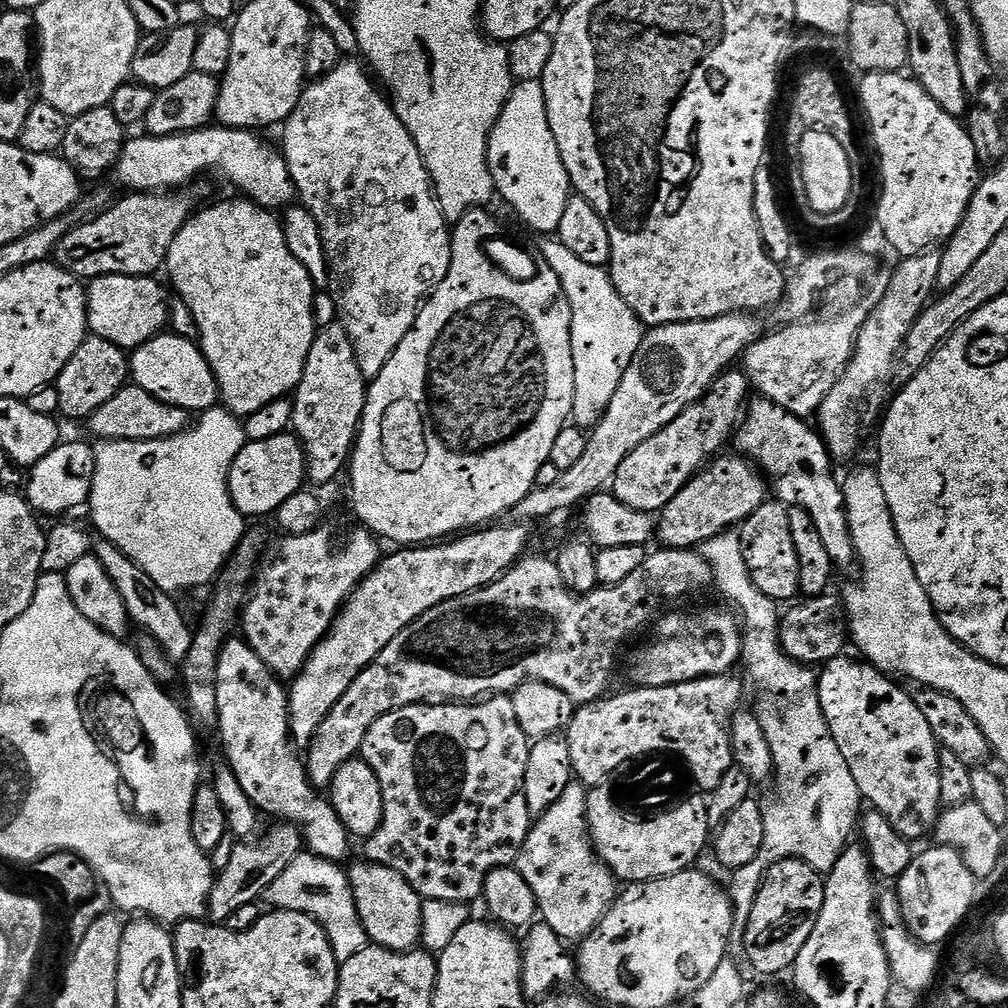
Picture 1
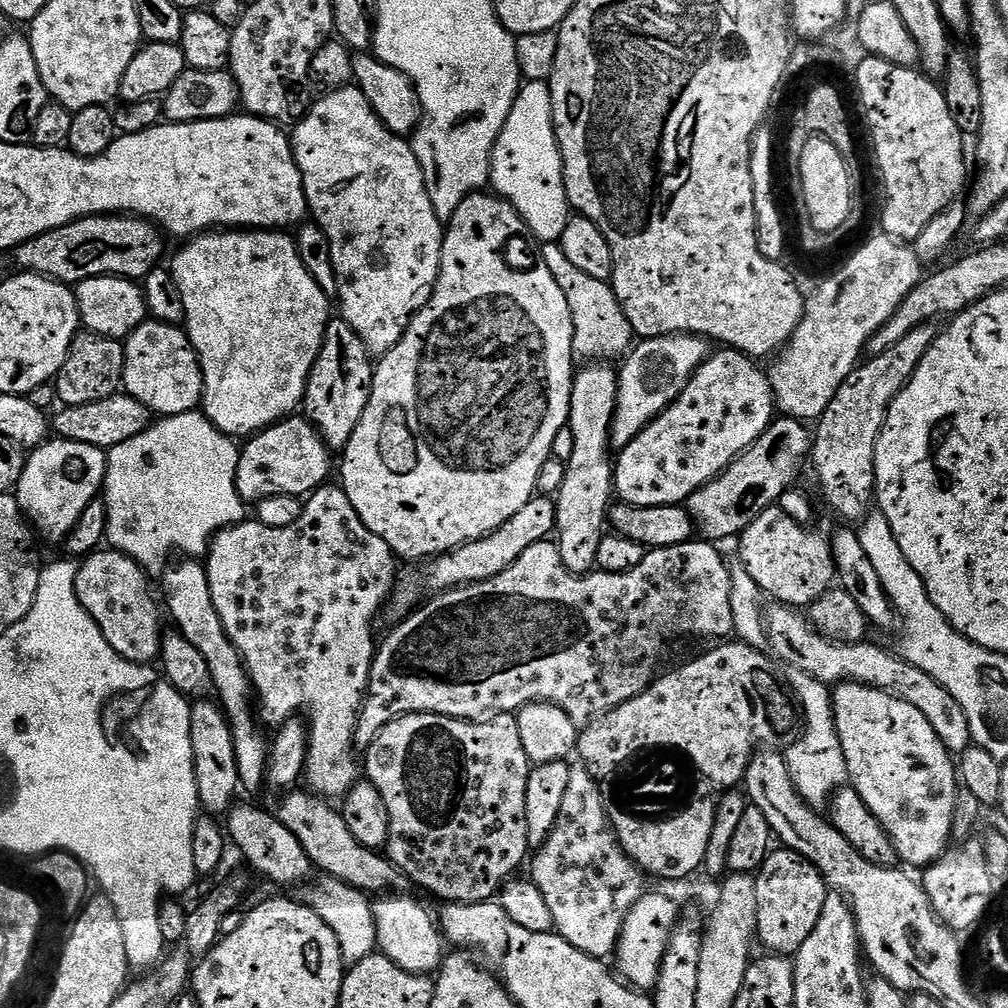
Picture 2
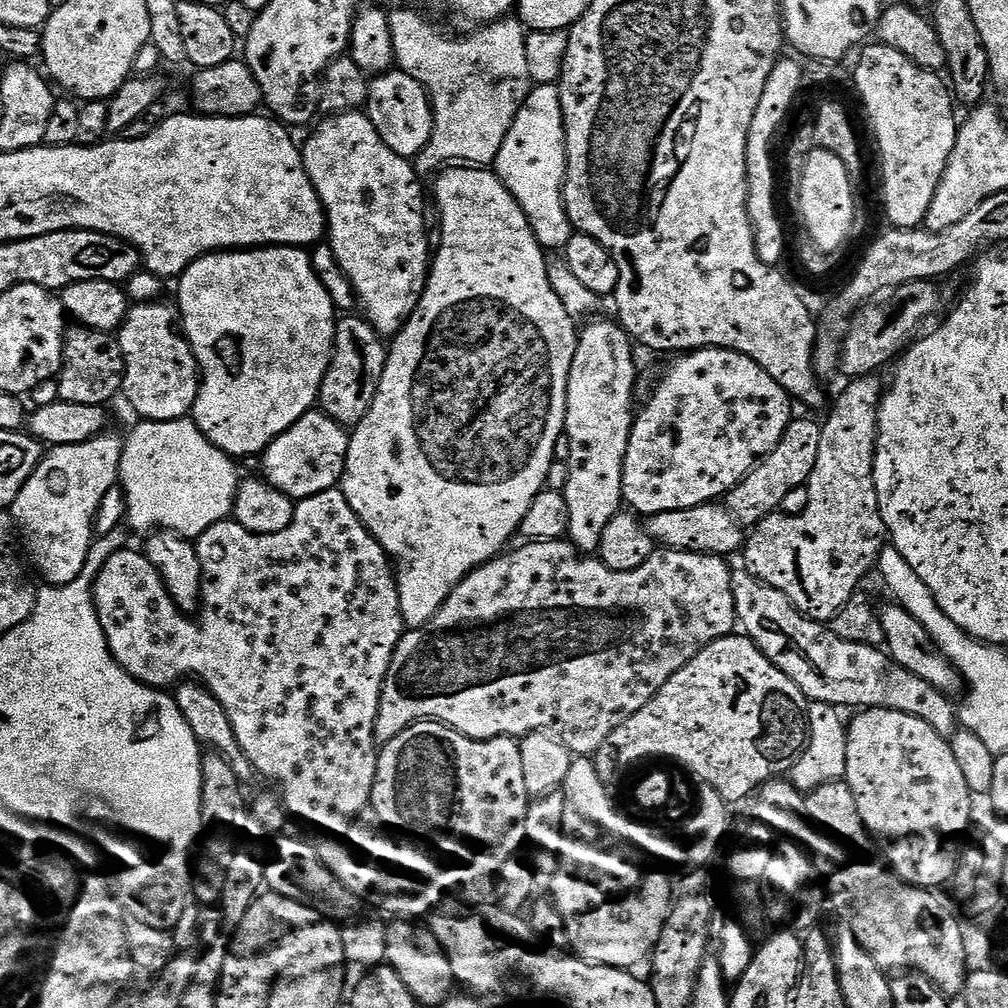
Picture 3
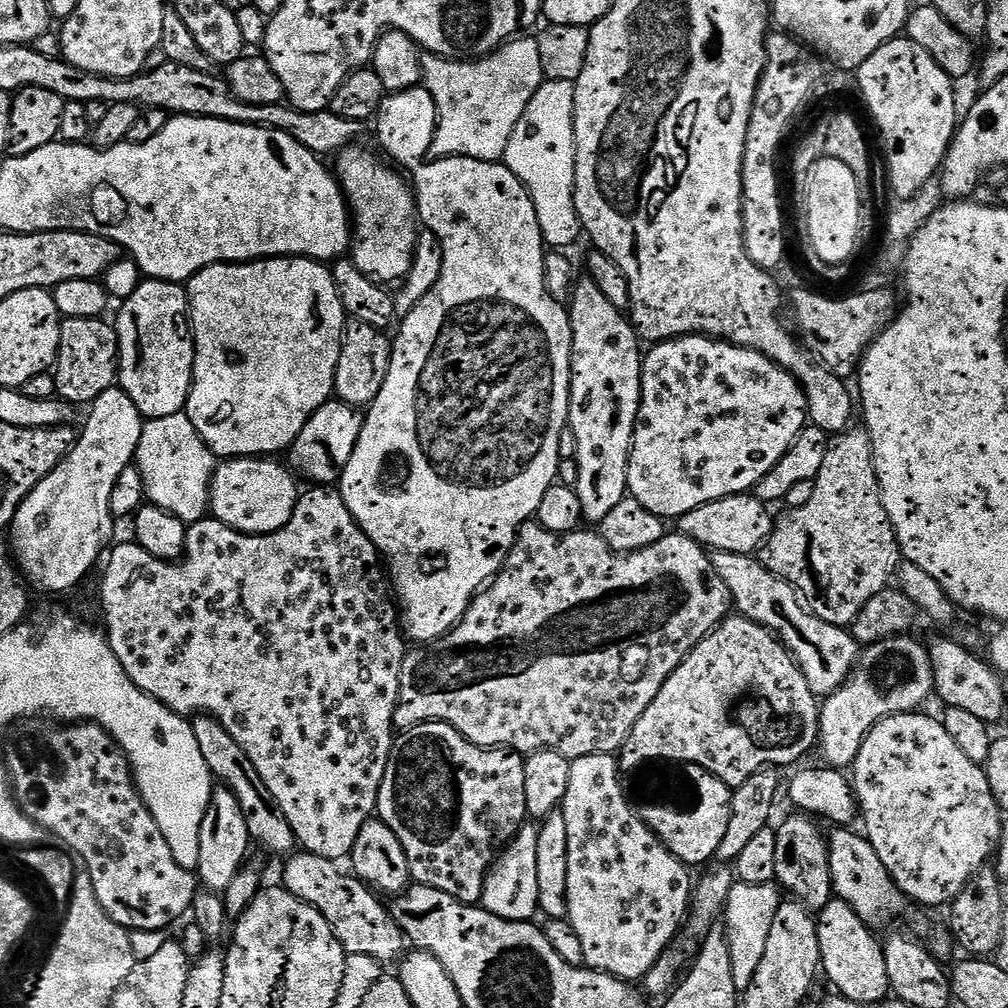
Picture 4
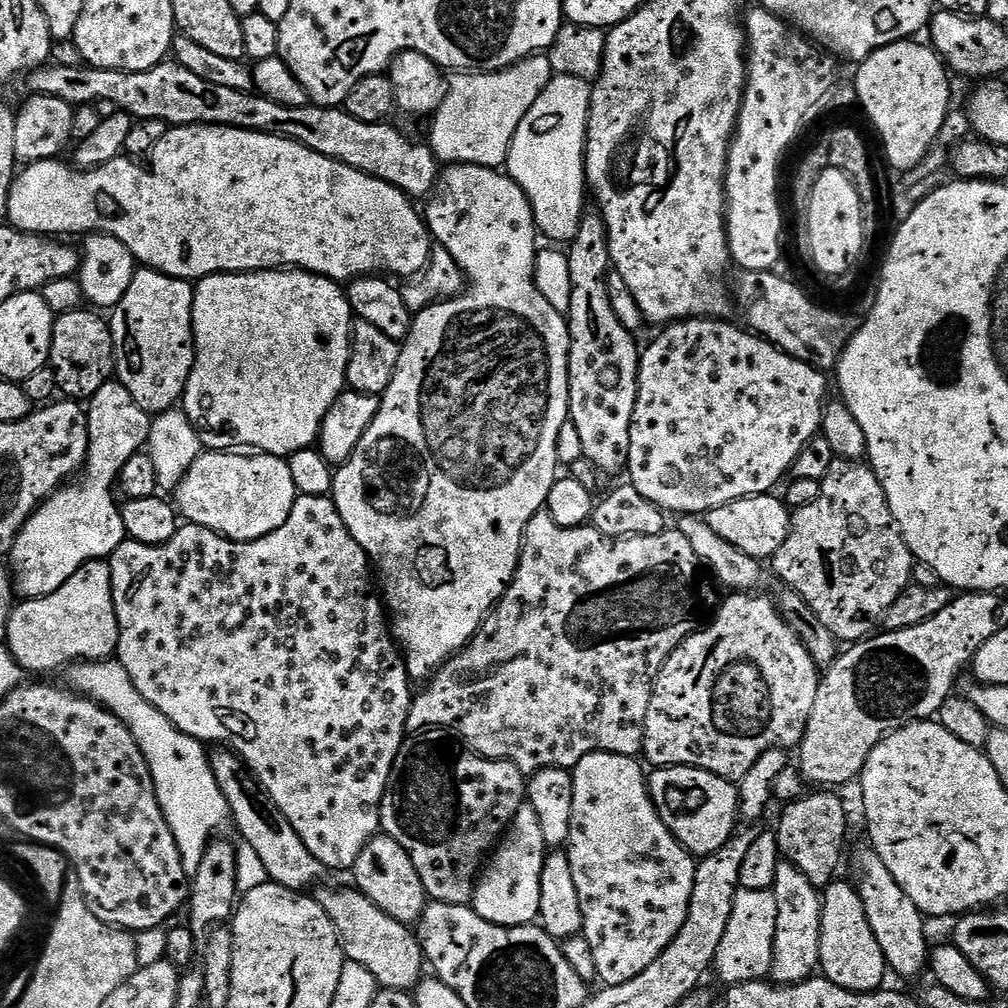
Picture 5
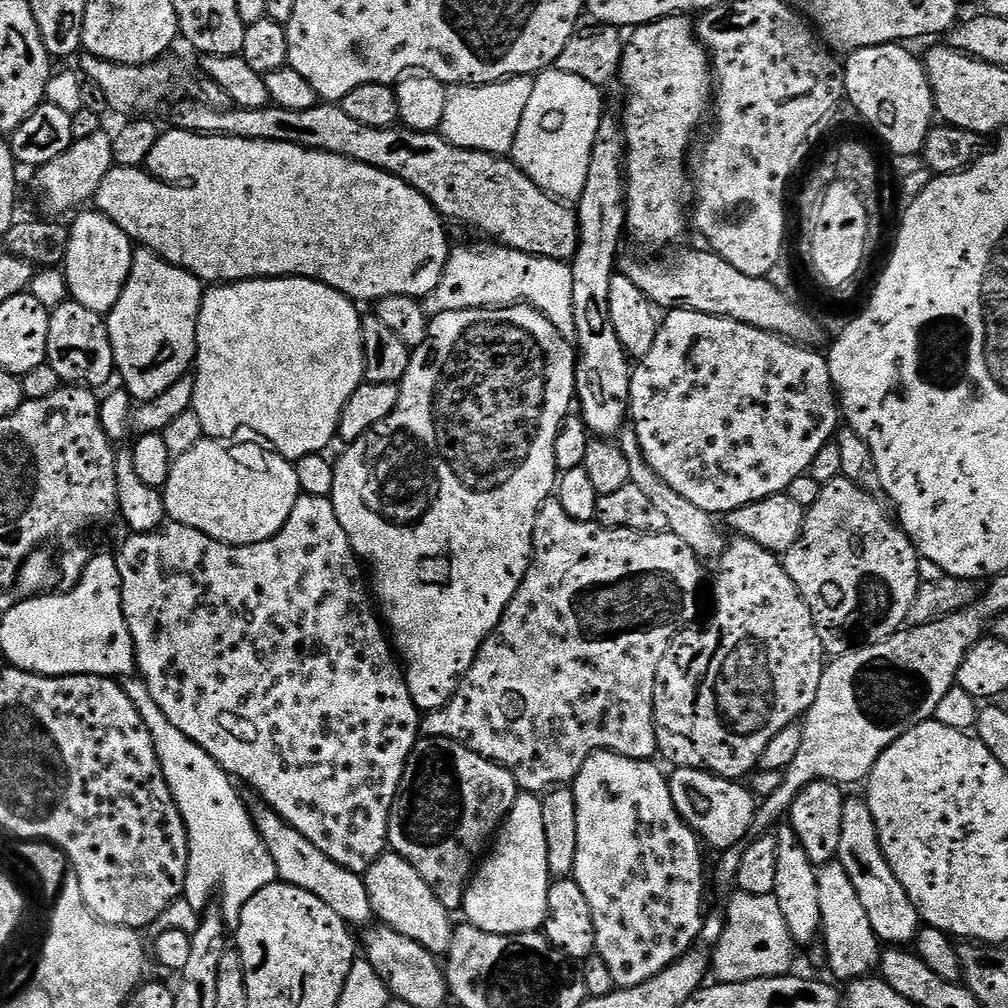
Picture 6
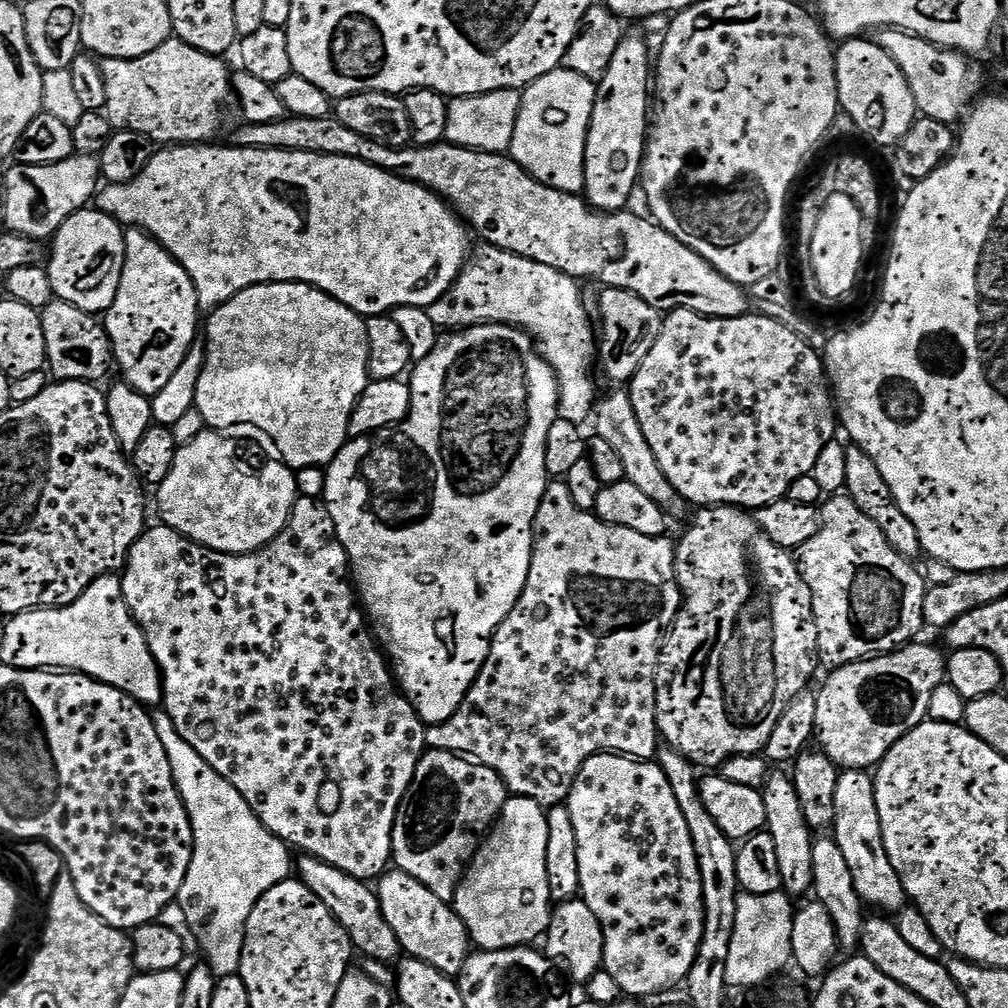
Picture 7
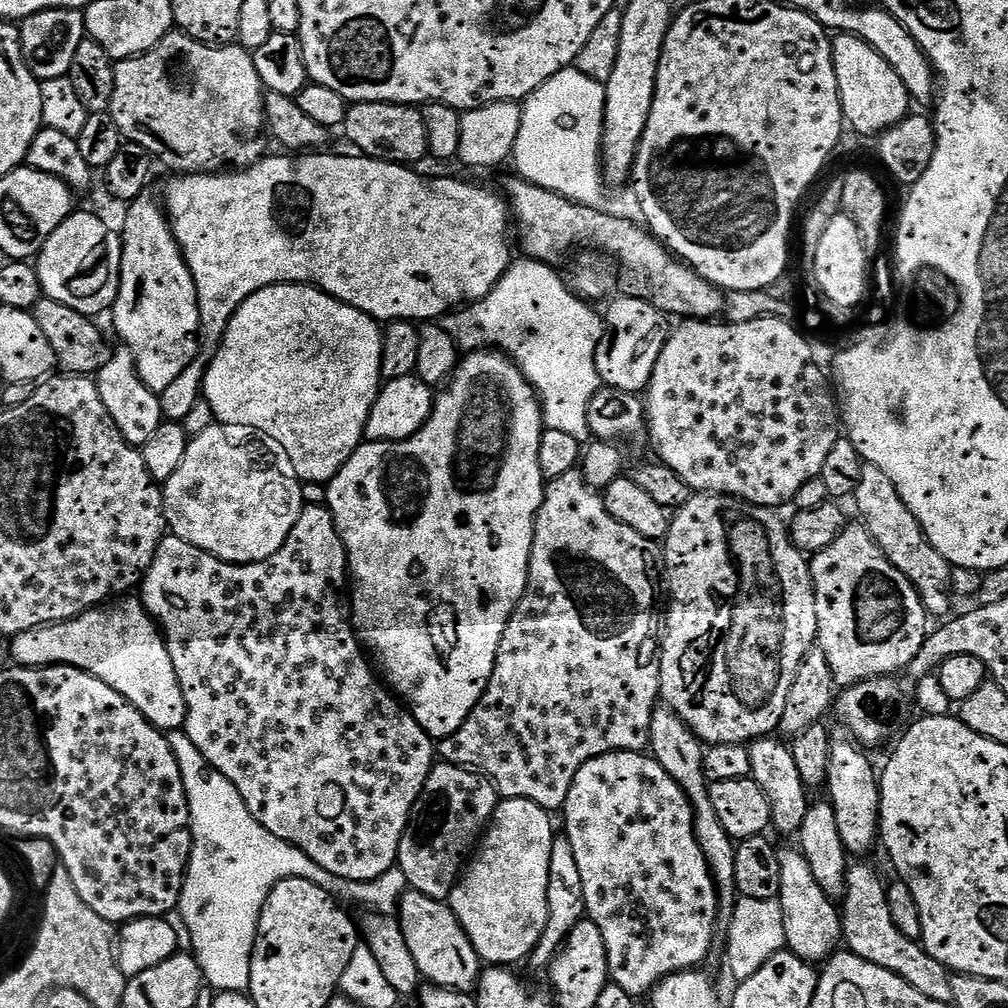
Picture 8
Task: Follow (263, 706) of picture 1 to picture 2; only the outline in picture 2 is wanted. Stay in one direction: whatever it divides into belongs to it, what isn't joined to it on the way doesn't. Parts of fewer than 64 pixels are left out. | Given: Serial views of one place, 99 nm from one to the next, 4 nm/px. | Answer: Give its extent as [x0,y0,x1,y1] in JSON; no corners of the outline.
[161,558,410,894]

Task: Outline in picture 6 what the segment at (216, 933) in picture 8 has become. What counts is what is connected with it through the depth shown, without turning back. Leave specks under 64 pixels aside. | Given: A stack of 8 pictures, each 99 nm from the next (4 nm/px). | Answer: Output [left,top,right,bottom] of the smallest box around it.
[122,679,277,926]

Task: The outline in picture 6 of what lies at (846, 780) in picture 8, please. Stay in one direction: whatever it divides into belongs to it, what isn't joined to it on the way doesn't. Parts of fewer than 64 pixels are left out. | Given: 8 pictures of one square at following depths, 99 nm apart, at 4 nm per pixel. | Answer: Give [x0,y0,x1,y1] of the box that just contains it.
[838,799,922,946]

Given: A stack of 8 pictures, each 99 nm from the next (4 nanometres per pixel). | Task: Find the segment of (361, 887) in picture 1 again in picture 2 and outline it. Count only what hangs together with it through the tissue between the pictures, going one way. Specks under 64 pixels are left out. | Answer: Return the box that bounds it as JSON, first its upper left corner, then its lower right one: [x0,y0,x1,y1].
[372,894,446,976]

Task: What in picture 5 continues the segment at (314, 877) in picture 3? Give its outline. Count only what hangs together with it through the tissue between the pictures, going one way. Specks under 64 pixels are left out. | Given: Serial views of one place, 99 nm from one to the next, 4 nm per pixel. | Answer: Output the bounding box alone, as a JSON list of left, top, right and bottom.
[314,887,426,992]

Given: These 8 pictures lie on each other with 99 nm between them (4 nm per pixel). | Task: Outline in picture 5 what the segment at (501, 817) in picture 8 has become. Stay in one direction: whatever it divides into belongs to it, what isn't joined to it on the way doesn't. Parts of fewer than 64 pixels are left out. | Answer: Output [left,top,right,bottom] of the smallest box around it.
[474,802,546,928]

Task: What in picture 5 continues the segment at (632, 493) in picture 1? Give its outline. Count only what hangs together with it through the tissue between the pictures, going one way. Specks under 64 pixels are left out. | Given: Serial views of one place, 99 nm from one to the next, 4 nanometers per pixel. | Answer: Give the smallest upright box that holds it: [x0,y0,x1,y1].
[626,318,828,516]

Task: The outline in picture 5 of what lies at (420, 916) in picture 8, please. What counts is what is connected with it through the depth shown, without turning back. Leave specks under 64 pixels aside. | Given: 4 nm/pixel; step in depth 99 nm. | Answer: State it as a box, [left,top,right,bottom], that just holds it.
[354,834,426,926]

